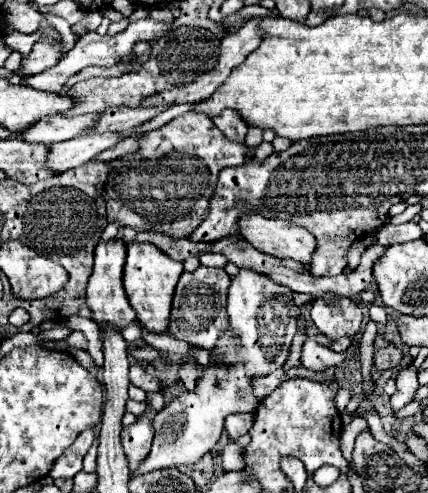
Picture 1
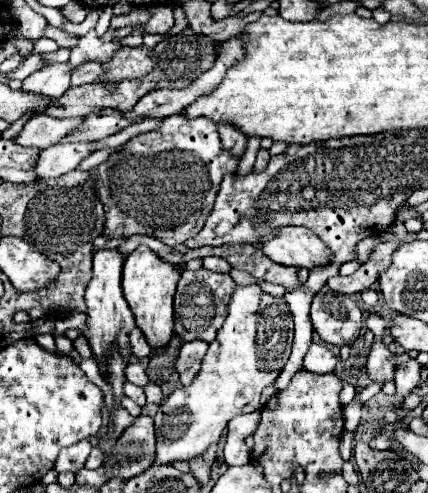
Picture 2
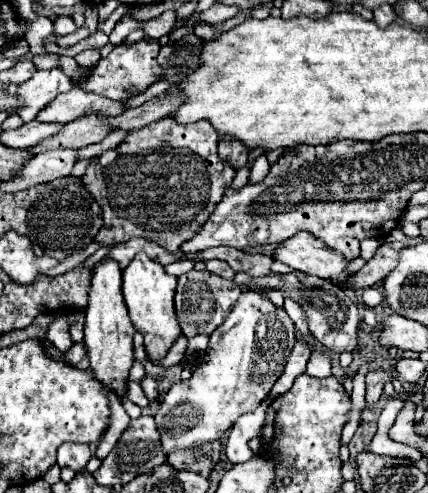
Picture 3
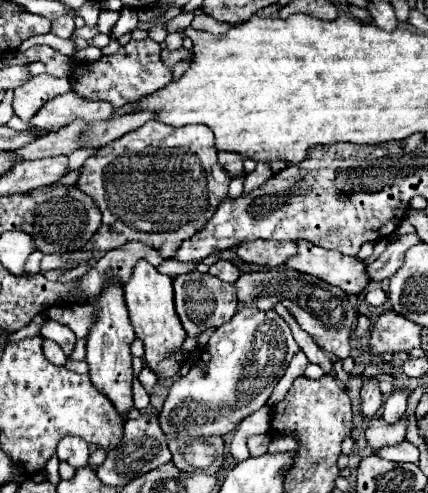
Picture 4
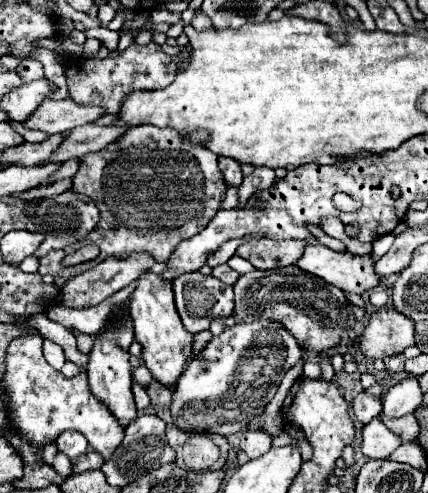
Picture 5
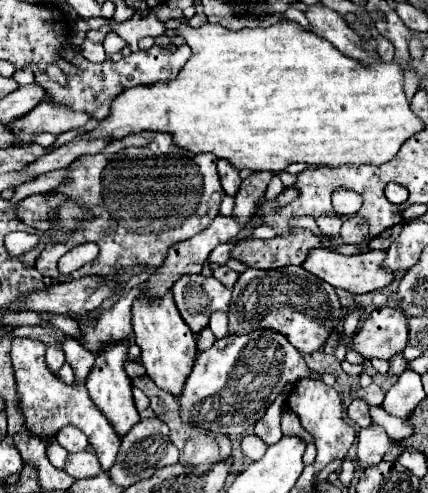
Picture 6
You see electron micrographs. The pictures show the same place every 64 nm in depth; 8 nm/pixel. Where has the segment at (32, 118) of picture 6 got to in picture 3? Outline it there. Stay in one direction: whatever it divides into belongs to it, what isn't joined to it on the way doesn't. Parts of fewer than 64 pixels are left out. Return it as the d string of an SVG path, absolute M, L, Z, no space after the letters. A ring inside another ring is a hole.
M74 86L70 92L56 96L46 108L38 112L40 122L68 124L80 116L90 116L92 112L100 112L102 116L118 116L124 112L124 102L114 102L94 92L84 92L80 86Z

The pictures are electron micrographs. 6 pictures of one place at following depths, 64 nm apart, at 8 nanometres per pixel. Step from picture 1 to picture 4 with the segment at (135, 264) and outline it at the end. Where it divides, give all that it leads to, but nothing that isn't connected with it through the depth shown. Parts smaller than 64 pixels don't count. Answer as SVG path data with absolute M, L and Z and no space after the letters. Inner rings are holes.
M140 260L134 268L134 274L132 274L130 282L124 286L124 300L126 300L128 312L130 312L134 332L144 342L146 366L160 380L172 378L180 370L180 366L186 358L186 352L182 350L182 344L188 338L188 334L184 332L184 328L180 324L180 318L176 316L176 310L174 310L172 278L160 274L146 260Z

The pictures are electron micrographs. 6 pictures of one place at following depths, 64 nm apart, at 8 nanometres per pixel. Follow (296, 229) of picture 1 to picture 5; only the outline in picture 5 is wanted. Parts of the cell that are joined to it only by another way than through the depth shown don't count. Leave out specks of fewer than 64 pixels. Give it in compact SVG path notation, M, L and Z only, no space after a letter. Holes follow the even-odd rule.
M306 246L304 256L296 262L304 272L314 274L328 284L362 294L380 284L380 276L374 272L372 256L354 256L350 252L334 252L326 246Z

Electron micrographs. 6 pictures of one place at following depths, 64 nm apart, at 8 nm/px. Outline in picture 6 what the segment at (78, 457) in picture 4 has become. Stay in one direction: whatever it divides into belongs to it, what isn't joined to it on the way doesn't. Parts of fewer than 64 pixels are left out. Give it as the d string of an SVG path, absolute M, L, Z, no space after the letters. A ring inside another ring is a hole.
M62 428L56 434L60 446L64 446L68 452L80 452L86 450L88 446L88 438L78 430L78 428Z

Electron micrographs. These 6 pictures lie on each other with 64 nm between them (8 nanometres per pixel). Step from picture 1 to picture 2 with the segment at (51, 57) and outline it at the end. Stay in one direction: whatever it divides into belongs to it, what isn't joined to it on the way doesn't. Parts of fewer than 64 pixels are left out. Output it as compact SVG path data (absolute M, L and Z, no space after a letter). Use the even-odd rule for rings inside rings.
M32 54L32 56L26 56L16 70L8 72L6 78L8 78L8 80L12 80L12 78L14 78L14 80L24 80L24 78L28 78L30 74L38 72L40 68L44 68L44 62L42 62L40 54Z

